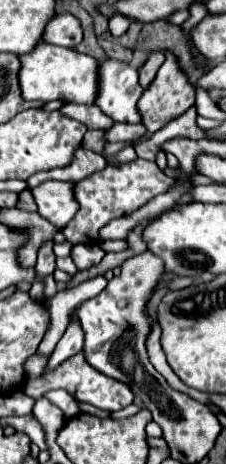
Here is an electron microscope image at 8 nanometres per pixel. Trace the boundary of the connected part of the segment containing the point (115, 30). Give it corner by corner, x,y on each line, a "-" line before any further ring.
114,16
114,18
110,20
110,34
112,34
114,38
120,38
120,36
128,30
128,26
130,26
130,20
128,20
128,18

